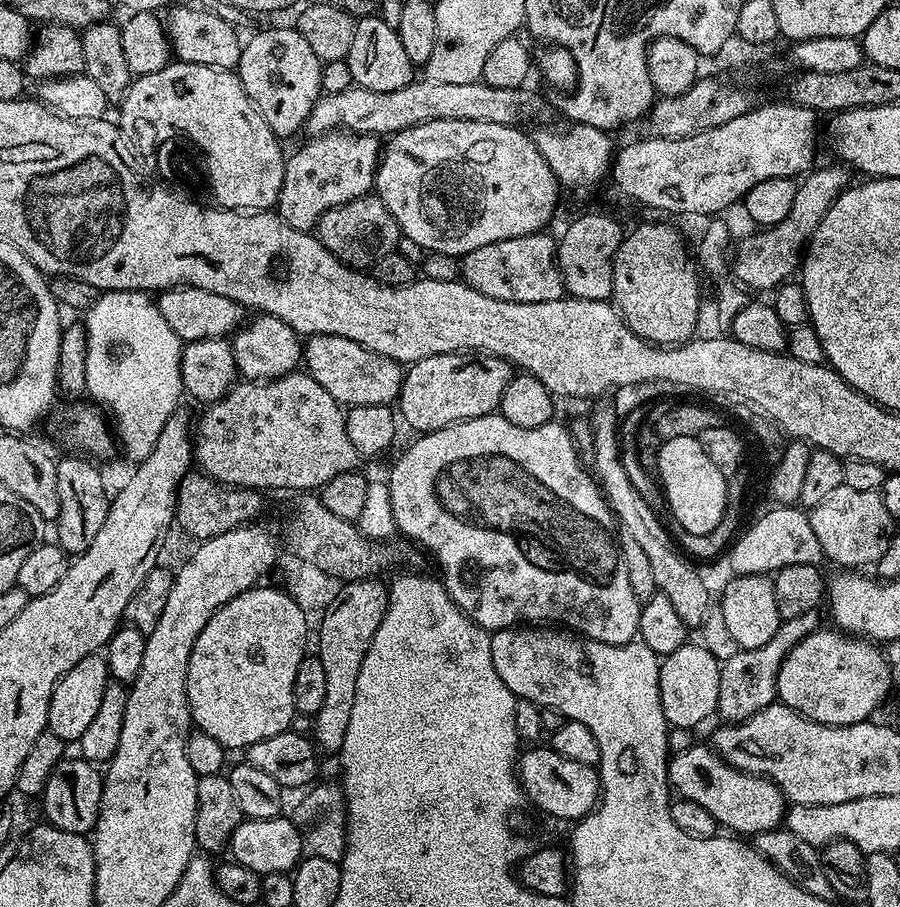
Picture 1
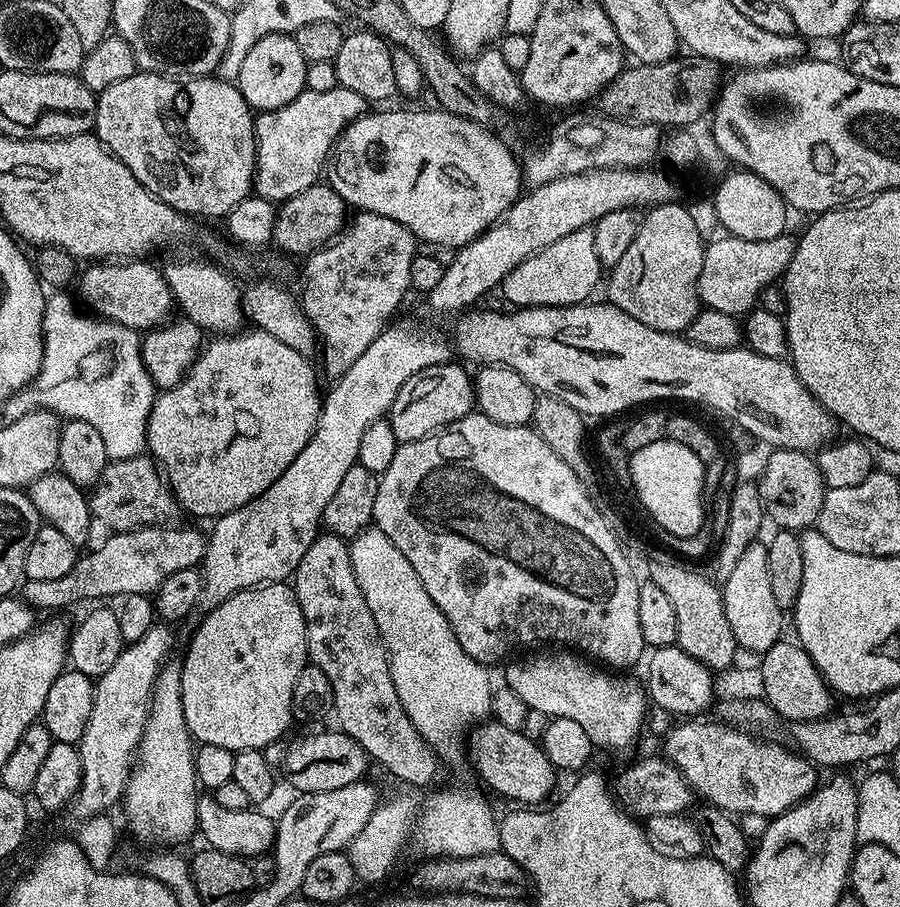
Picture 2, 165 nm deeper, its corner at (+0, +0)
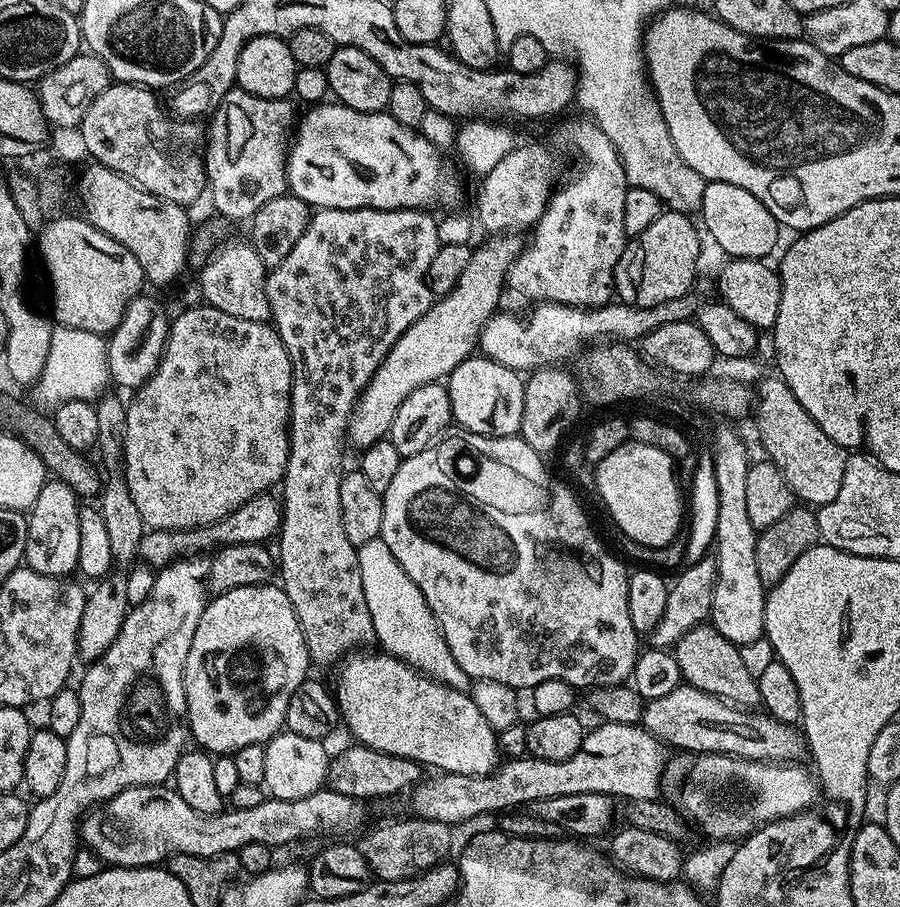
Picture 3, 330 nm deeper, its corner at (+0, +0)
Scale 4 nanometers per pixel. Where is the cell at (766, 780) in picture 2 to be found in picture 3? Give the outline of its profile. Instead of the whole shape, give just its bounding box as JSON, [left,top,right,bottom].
[410,723,670,826]

